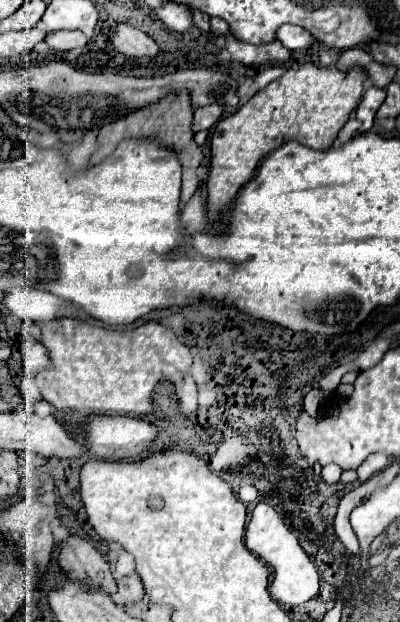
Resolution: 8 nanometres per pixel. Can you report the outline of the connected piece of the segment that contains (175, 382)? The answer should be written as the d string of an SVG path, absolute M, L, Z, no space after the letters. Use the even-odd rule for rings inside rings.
M52 320L42 326L40 334L50 352L52 368L36 374L34 382L42 398L58 410L66 424L80 426L90 414L110 410L158 416L154 394L156 386L162 382L174 388L180 416L192 418L198 412L196 384L190 376L192 352L158 322L146 322L132 332L106 330L78 322L74 334L64 336L60 320Z

